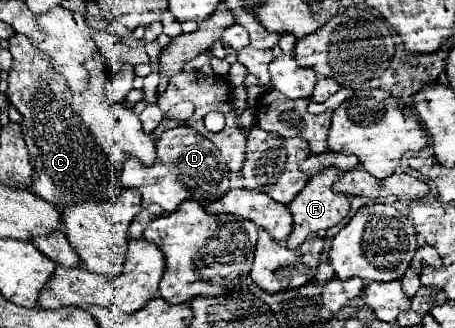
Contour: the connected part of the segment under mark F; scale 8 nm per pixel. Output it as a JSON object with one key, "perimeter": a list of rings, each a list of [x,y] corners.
{"perimeter":[[[328,168],[316,176],[312,176],[306,184],[306,188],[292,200],[292,204],[288,206],[292,216],[294,216],[294,230],[292,234],[288,236],[286,240],[286,246],[290,250],[296,250],[302,246],[302,242],[306,240],[308,234],[312,232],[320,232],[320,230],[328,230],[336,224],[340,224],[348,212],[350,212],[350,202],[348,202],[348,196],[342,196],[342,194],[334,194],[332,192],[332,184],[336,182],[338,178],[338,170],[336,168]]]}

